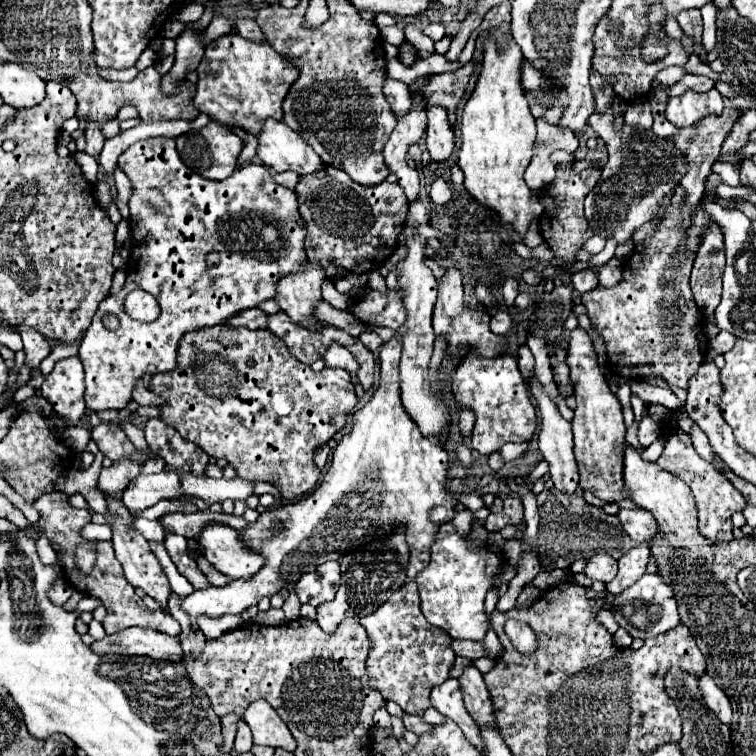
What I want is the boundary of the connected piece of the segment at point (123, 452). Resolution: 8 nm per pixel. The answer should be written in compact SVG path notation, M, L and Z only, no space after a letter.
M99 424L97 428L91 430L91 438L99 446L99 450L109 456L111 460L117 460L121 456L135 456L139 464L143 464L141 452L131 444L131 440L125 436L121 426L115 424Z

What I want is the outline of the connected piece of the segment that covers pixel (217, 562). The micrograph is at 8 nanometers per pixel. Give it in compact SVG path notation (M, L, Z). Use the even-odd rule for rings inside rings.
M207 524L199 536L199 544L205 548L205 558L225 576L249 580L259 568L263 568L263 556L251 552L239 534L223 524Z

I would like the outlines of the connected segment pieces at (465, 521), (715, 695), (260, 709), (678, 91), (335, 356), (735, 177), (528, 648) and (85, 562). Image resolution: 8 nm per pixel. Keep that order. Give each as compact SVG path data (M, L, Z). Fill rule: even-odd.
M467 508L463 512L457 512L453 518L453 524L461 536L467 536L471 532L471 522L473 522L473 514Z
M703 676L699 680L699 690L701 690L701 696L707 704L707 708L711 708L711 712L715 712L715 716L723 722L723 724L731 724L731 704L729 704L729 698L721 692L721 688L715 684L715 680L711 676Z
M255 700L243 714L243 720L253 732L253 742L273 748L283 748L287 752L295 750L295 738L289 732L287 724L265 700Z
M683 76L675 86L671 86L667 92L669 96L681 96L687 90L695 90L695 92L707 92L715 88L715 80L707 78L707 76Z
M333 344L333 346L327 350L327 354L323 356L323 360L325 360L325 366L343 368L343 370L347 370L347 372L357 372L357 368L359 368L359 364L357 364L357 360L353 358L353 354L351 354L347 348L339 346L339 344Z
M715 162L711 168L715 174L719 174L719 176L723 178L725 184L729 184L729 186L739 186L739 184L741 184L741 182L739 182L739 170L737 170L737 166Z
M507 620L505 622L505 634L509 636L511 644L523 652L523 654L533 654L537 650L537 636L531 628L527 628L525 622L519 620Z
M81 544L77 550L75 550L75 556L77 556L77 568L81 568L83 574L91 572L93 564L95 564L95 546L89 544Z

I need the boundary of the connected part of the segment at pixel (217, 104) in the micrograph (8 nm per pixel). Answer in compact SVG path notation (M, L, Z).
M227 34L207 44L197 74L199 82L195 108L217 124L223 124L231 130L241 128L253 136L259 136L267 118L283 118L281 104L291 84L299 78L299 70L281 54L277 54L267 42L249 42L239 34Z

